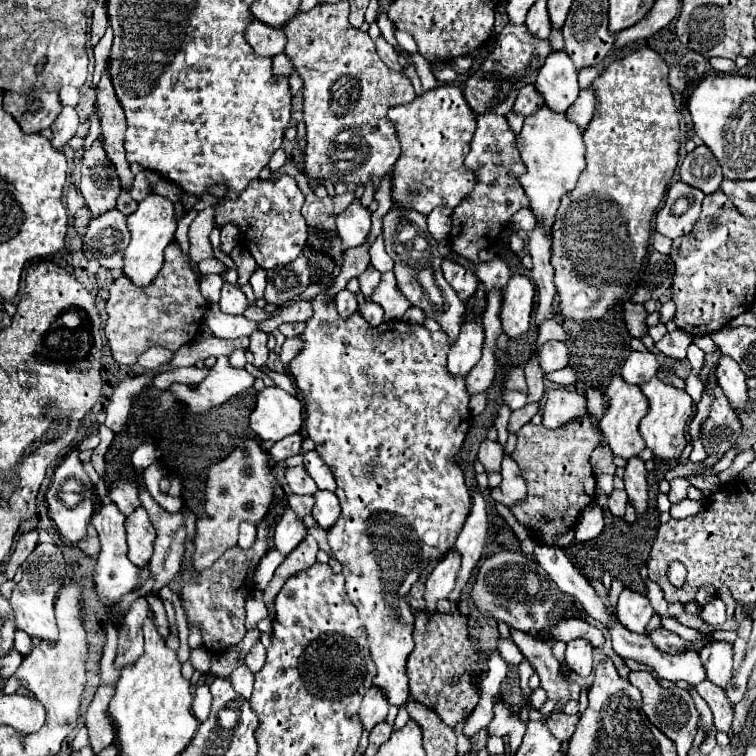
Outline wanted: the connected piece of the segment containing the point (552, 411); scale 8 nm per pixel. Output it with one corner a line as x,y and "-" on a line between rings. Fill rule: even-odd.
551,389
547,393
543,409
543,425
547,429
559,429
573,419
587,415
587,399
575,391

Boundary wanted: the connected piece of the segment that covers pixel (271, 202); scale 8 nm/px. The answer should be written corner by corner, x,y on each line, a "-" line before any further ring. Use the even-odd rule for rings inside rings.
281,175
275,181
255,179
235,201
225,199
225,191
221,191
221,187
213,187
213,195
221,195
221,203
215,211
215,225
221,227
223,223
237,223
241,231
239,241
241,245
247,245
259,267
271,269
287,265
301,255
307,243
307,223
301,215
305,195
293,177

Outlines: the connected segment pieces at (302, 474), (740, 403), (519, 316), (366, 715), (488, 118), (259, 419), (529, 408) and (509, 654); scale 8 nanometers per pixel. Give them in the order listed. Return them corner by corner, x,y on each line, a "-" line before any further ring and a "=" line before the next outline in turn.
303,465
287,469
285,471
285,477
287,477
287,483
289,483
289,487
291,487
291,491
295,495
313,495
317,491
317,485
307,475
307,471
305,471
=
721,355
717,363
717,381
723,393
727,395
729,403
741,413
747,405
747,383
745,383
743,371
737,367
737,363
729,355
=
511,275
503,291
501,323
509,337
519,337
529,329
529,319
533,311
535,287
525,275
=
371,687
371,689
365,693
365,697
363,697
363,701
361,701
361,707
359,707
359,717
361,717
361,721
363,721
363,727
365,727
367,731
371,731
373,725
385,721
389,707
391,707
391,705
389,705
389,701
387,701
385,691
379,689
379,687
=
479,115
477,117
477,131
471,141
471,151
465,157
465,163
477,175
475,189
453,209
453,229
449,243
453,241
453,249
475,261
479,249
489,247
489,243
501,233
501,229
509,223
513,213
523,207
529,207
529,197
519,183
519,175
527,171
521,163
515,133
511,131
509,123
501,115
=
263,387
257,393
249,427
263,441
279,441
303,425
301,401
279,387
=
527,403
525,407
517,409
511,413
511,419
509,419
509,433
517,433
525,423
529,423
533,419
533,415
539,411
539,403
=
499,639
499,653
501,653
501,657
505,659
507,665
519,667
525,661
523,653
517,649
517,645
511,639

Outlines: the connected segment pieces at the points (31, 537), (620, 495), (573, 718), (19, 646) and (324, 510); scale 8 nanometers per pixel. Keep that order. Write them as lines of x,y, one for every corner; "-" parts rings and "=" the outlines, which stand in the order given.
37,529
29,531
29,533
23,533
23,535
17,539
17,543
15,543
17,547
15,547
15,551
13,551
13,555
11,555
9,563
7,563
7,569
5,569
5,577
7,577
7,579
13,579
15,571
19,569
19,565
21,565
21,563
27,559
27,555
35,549
37,539
39,539
=
615,489
609,495
609,511
615,517
623,517
625,515
625,505
627,505
627,493
623,489
=
559,711
559,713
553,713
547,719
543,719
543,723
557,737
557,741
563,743
573,735
573,727
577,725
577,715
565,715
563,711
=
15,631
15,649
19,651
19,653
23,653
23,655
27,655
29,651
31,651
31,647
33,647
33,641
31,641
31,637
25,633
25,631
=
317,491
313,497
315,497
313,517
323,529
329,529
337,521
337,515
341,513
339,499
333,491

